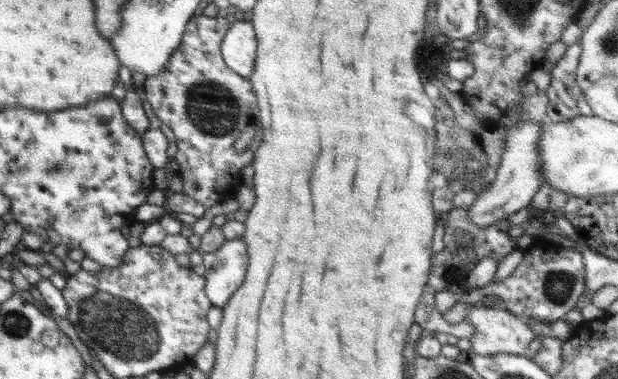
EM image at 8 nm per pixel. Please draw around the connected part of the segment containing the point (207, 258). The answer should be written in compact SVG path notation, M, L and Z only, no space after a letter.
M245 239L225 240L217 251L201 253L206 271L205 294L213 306L223 308L231 295L243 284L249 257Z

